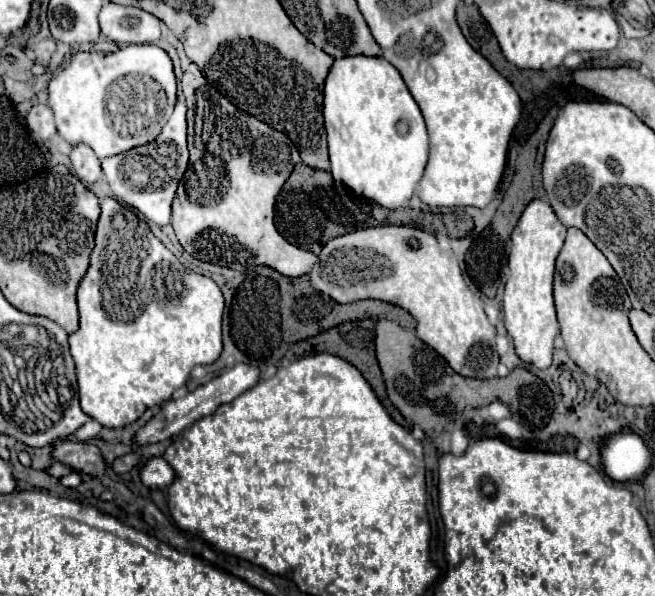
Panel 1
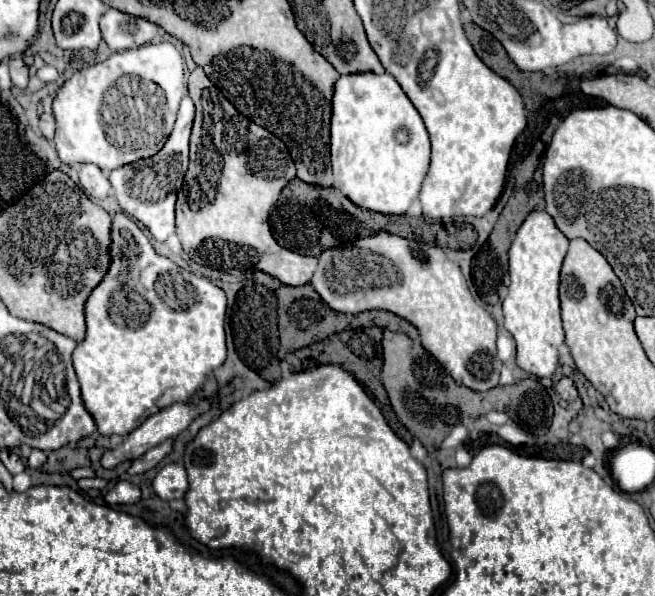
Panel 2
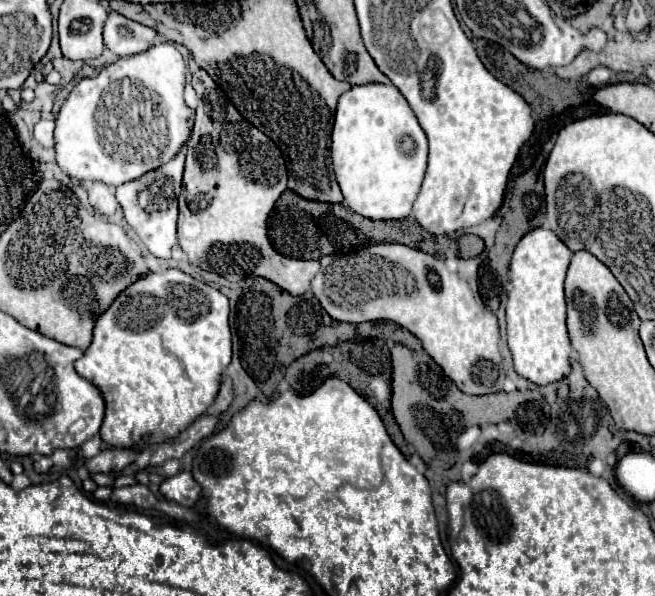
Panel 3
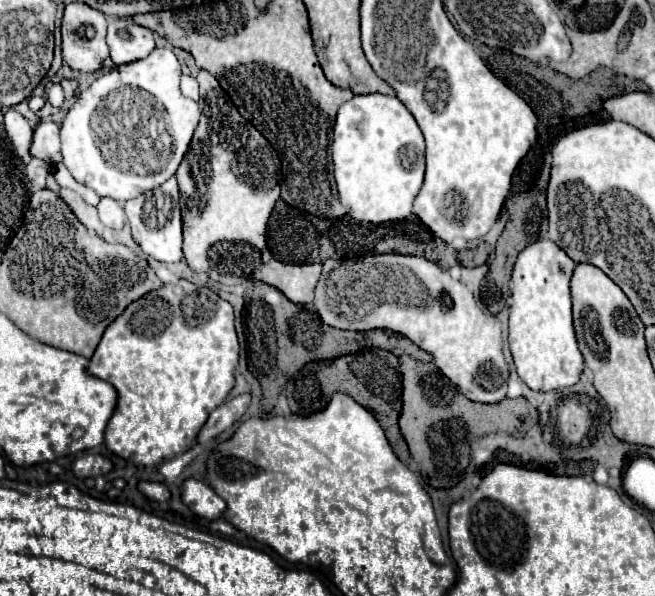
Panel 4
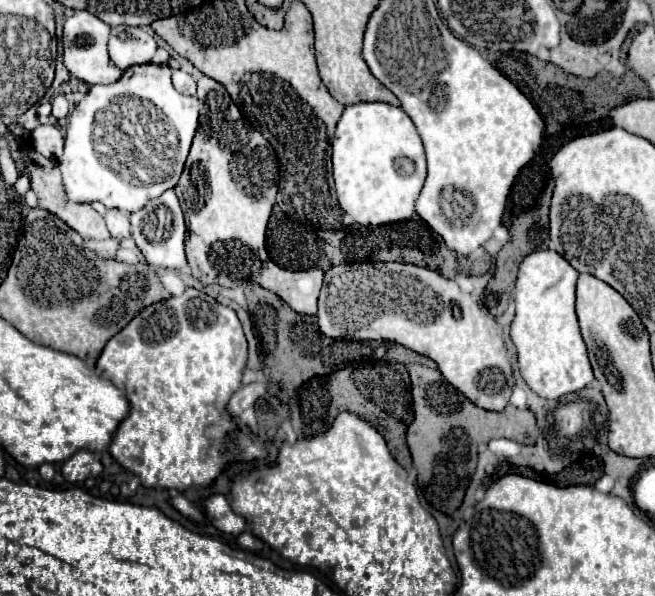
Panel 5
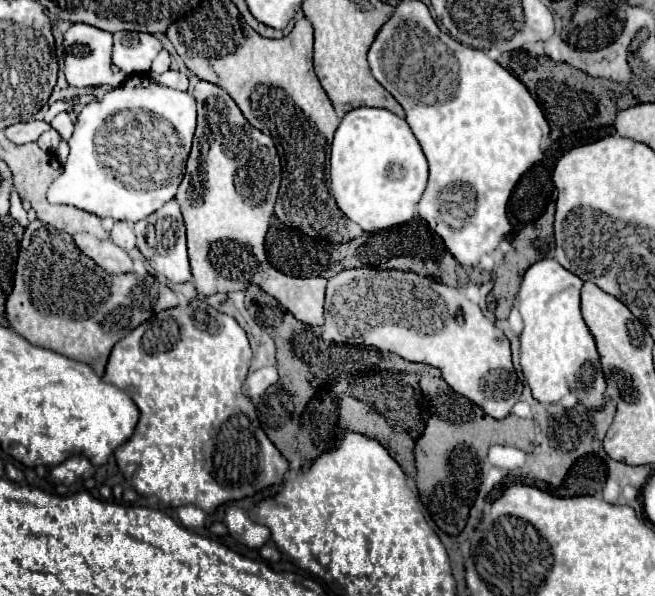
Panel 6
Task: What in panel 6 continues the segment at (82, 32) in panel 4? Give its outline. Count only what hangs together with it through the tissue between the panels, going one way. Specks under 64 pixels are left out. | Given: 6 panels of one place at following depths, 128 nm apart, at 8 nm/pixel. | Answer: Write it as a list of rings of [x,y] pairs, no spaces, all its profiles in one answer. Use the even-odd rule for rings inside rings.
[[[74,22],[64,34],[64,48],[66,48],[66,80],[72,86],[120,86],[126,78],[124,72],[114,72],[110,54],[112,54],[112,34],[100,30],[96,26]]]

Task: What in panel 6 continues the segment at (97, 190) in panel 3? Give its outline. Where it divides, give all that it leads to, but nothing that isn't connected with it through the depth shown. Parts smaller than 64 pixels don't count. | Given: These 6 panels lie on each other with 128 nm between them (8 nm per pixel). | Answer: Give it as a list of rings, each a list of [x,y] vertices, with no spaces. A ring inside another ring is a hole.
[[[126,220],[114,222],[112,240],[114,240],[120,248],[124,248],[124,250],[134,248],[134,224],[132,224],[132,222],[126,222]]]

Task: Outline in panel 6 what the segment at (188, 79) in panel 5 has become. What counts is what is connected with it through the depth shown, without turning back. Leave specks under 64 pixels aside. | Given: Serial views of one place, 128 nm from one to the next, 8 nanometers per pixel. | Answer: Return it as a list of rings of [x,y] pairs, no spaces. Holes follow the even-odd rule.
[[[168,70],[166,74],[154,74],[154,72],[148,72],[156,82],[168,86],[168,88],[174,88],[174,90],[188,90],[188,76],[182,74],[180,70]]]

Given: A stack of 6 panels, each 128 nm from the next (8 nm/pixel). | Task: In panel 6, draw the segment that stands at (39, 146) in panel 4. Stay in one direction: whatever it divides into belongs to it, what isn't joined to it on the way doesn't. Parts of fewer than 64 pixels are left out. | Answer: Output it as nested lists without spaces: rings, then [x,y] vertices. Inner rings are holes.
[[[48,130],[38,138],[38,146],[44,152],[54,152],[58,148],[58,142],[60,142],[60,134],[56,130]]]

